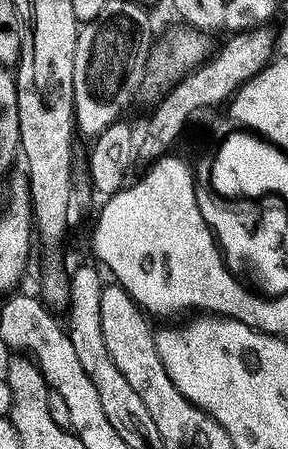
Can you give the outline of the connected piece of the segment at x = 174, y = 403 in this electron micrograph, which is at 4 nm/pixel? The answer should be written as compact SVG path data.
M118 284L104 285L101 296L101 332L105 332L105 348L113 356L113 364L121 368L125 380L153 416L153 424L157 424L157 432L173 432L173 428L183 428L187 422L191 426L199 424L199 416L195 414L195 406L179 391L177 384L165 372L165 364L161 364L161 356L157 352L156 331L151 330L152 319L148 317L142 306L138 306L125 292L125 288Z

